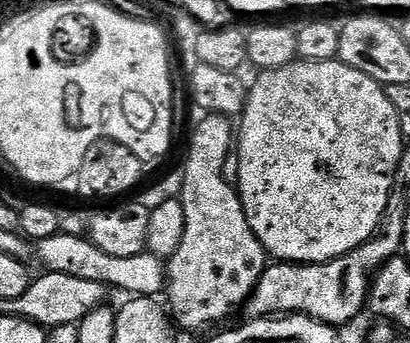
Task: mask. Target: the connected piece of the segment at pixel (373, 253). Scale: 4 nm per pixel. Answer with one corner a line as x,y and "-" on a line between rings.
369,244
367,247
350,251
345,257
317,265
298,265
290,261
269,264
258,279
258,283
253,287
251,295
248,296
246,302
247,316
255,319
273,315
299,315
312,317
316,321
333,327
350,324
360,312
365,312
375,275
380,270
381,265
394,253
394,249
391,249
390,246
376,244

